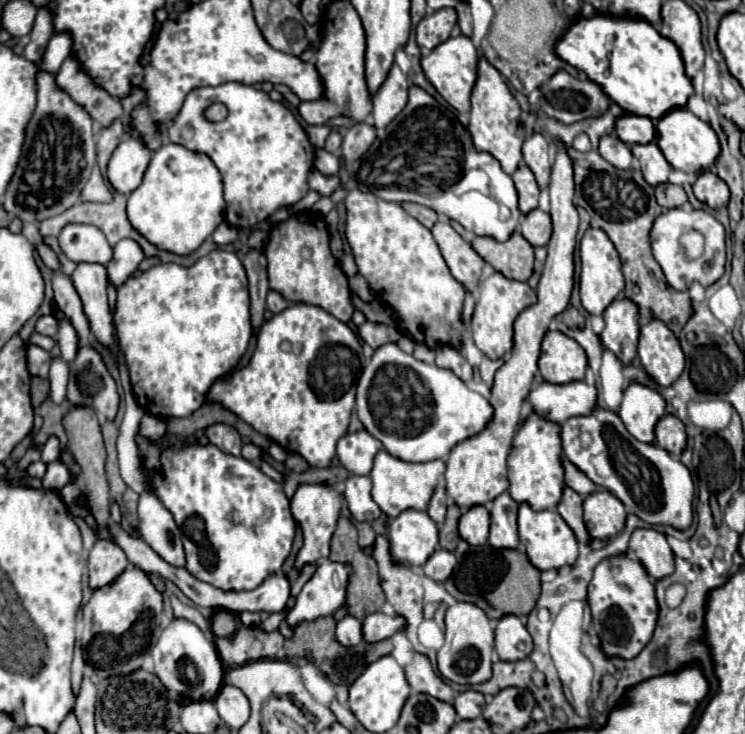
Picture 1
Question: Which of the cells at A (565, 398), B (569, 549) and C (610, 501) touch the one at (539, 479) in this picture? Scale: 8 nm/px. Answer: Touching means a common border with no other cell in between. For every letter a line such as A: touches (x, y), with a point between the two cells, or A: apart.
A: touches (543, 417)
B: touches (534, 509)
C: apart

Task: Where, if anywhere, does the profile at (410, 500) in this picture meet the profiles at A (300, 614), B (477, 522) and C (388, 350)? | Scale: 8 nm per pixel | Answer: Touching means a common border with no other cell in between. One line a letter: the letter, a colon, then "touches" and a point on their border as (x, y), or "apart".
A: apart
B: apart
C: touches (410, 461)

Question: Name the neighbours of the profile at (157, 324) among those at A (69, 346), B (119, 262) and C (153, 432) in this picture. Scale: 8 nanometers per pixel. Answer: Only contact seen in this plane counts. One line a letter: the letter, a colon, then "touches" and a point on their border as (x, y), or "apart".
A: apart
B: touches (125, 280)
C: touches (155, 415)

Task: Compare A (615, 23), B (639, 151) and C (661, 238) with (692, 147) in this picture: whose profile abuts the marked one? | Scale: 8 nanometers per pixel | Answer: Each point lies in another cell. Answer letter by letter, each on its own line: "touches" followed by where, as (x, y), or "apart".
A: touches (669, 111)
B: touches (663, 154)
C: apart

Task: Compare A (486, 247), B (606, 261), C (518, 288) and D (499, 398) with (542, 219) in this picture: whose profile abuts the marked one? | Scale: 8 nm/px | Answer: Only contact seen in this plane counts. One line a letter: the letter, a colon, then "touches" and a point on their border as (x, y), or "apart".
A: touches (525, 239)
B: apart
C: apart
D: touches (551, 229)

